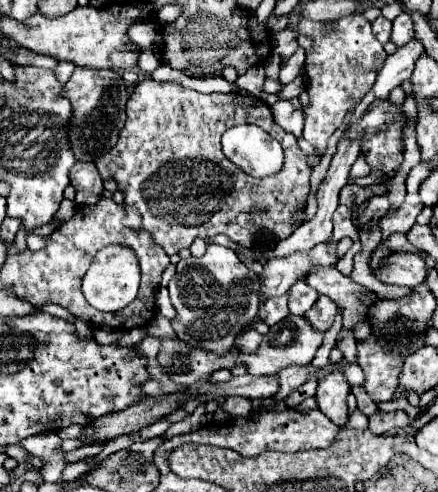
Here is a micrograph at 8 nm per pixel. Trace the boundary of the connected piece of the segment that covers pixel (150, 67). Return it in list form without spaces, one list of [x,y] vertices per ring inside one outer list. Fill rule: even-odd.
[[[142,50],[142,52],[140,52],[138,68],[140,68],[142,72],[152,74],[160,64],[162,64],[162,54],[160,54],[160,50]]]

